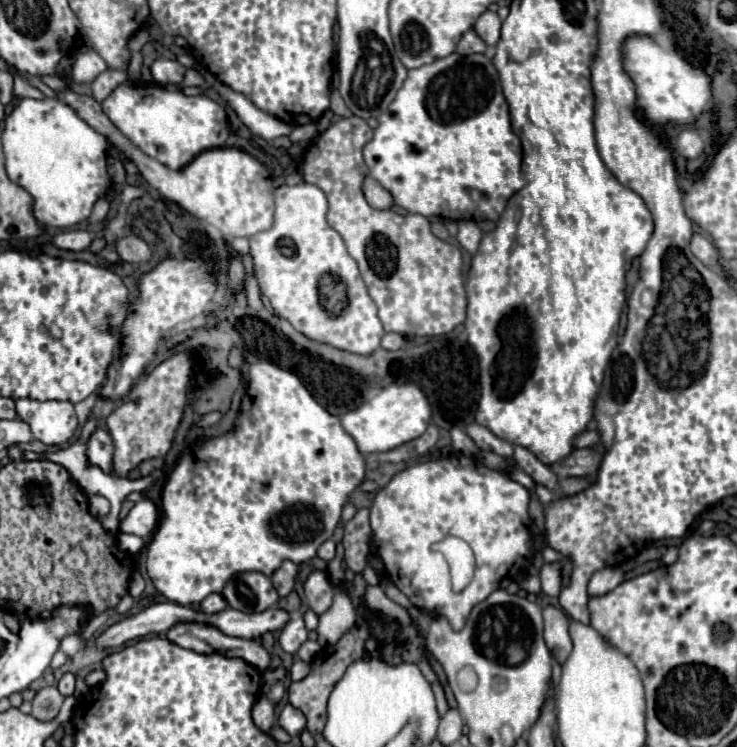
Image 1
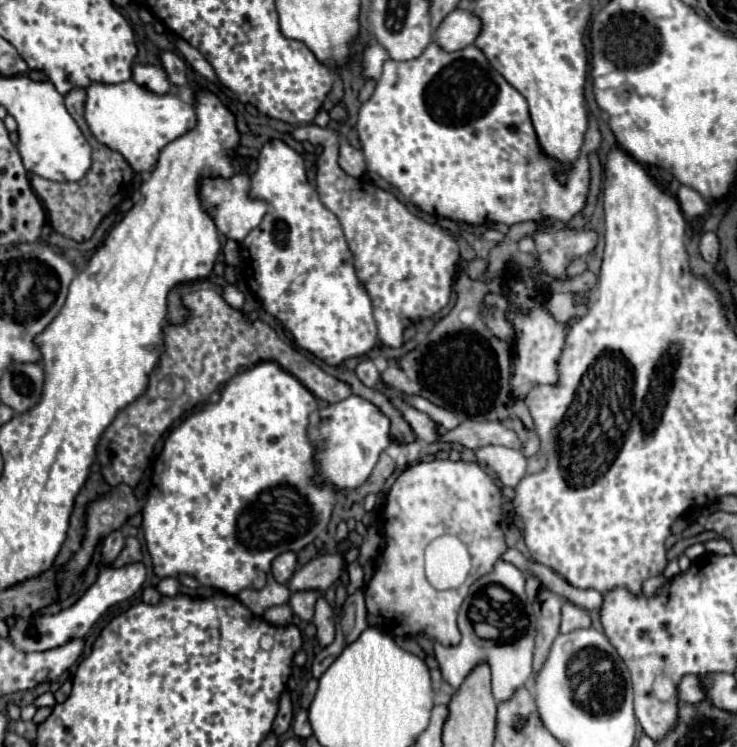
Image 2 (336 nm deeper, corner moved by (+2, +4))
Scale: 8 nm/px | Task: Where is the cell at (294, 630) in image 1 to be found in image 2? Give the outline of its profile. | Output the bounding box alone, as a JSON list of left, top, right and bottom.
[288,592,320,622]

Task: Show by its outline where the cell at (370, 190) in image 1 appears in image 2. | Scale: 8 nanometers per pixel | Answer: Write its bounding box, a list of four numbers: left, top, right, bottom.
[340,144,366,178]

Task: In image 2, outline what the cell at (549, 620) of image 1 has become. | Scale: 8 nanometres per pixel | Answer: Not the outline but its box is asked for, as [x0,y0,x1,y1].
[560,602,590,634]

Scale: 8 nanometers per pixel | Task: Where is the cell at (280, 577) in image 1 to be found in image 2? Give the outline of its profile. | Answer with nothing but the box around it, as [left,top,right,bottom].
[272,554,296,584]

